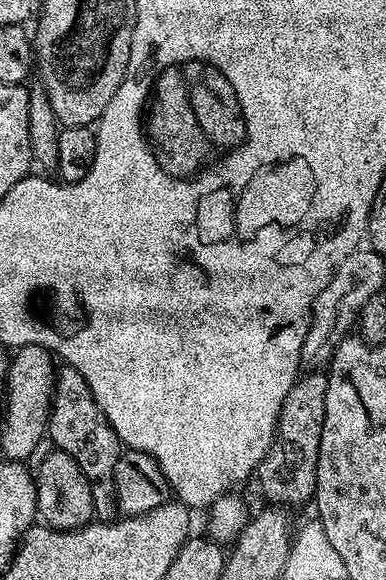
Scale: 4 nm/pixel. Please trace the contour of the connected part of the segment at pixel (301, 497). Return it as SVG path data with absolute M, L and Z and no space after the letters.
M306 372L294 383L292 392L284 396L284 408L278 413L278 427L264 460L256 471L256 483L275 507L291 508L309 503L314 496L320 432L324 424L324 396L328 380L322 372Z

